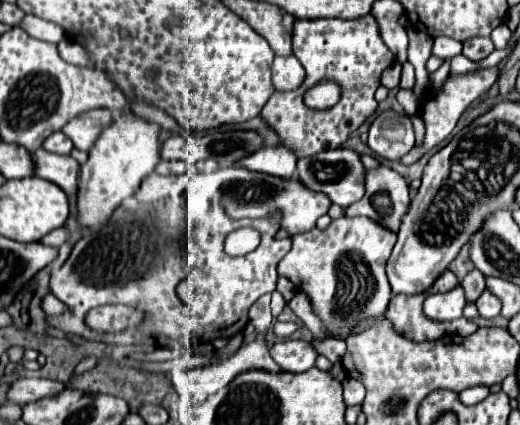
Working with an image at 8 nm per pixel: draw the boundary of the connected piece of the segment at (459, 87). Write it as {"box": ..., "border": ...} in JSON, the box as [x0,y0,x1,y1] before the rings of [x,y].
{"box":[402,68,498,164],"border":[[[488,68],[488,70],[478,70],[478,72],[470,72],[470,74],[464,74],[464,76],[448,76],[442,92],[438,92],[436,96],[428,96],[428,100],[424,102],[422,106],[422,118],[424,118],[424,124],[426,124],[426,138],[424,138],[424,146],[422,148],[414,148],[410,150],[402,162],[404,164],[414,164],[424,152],[428,152],[432,146],[440,144],[456,126],[460,114],[480,96],[484,96],[490,86],[496,82],[498,78],[498,68]]]}

